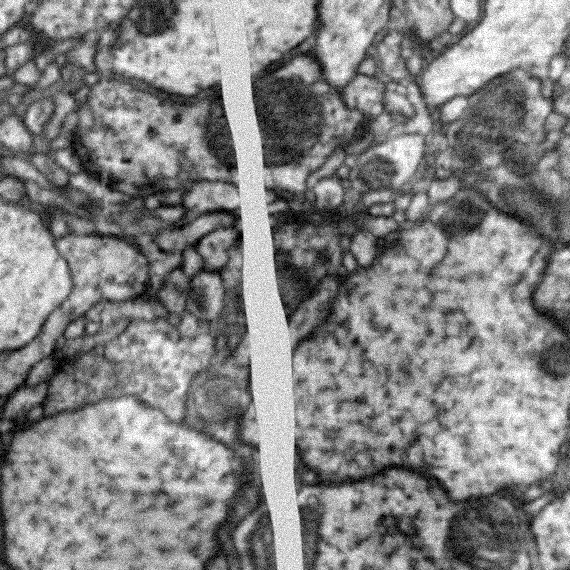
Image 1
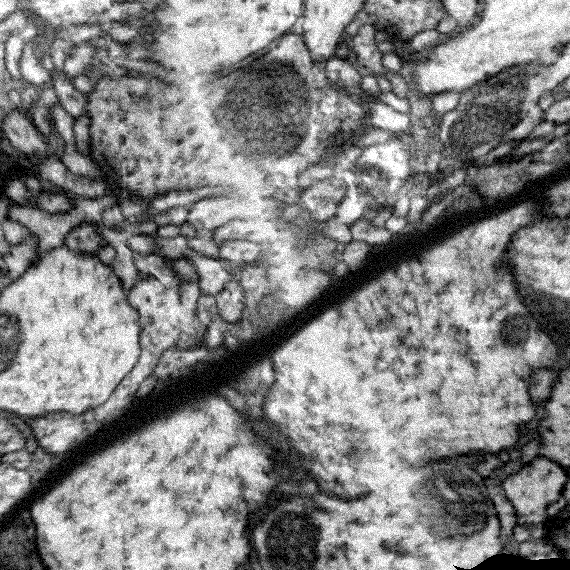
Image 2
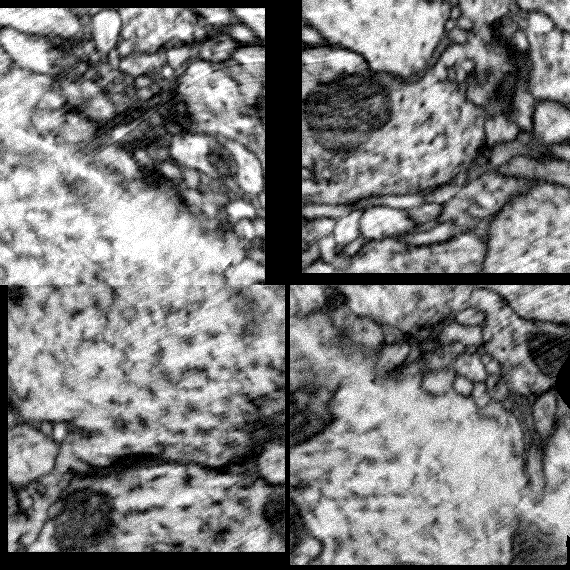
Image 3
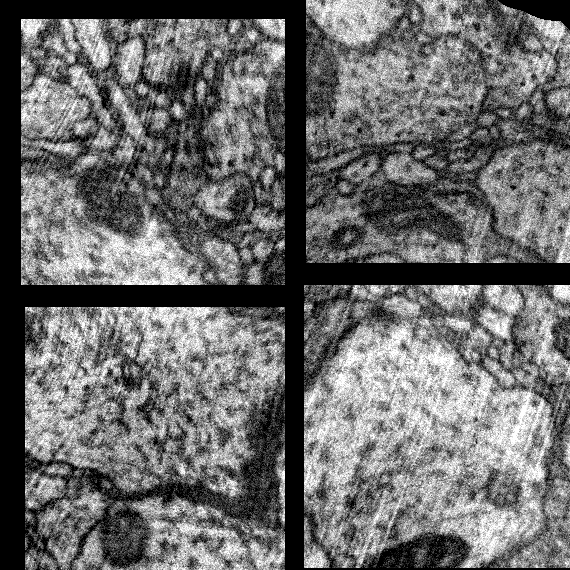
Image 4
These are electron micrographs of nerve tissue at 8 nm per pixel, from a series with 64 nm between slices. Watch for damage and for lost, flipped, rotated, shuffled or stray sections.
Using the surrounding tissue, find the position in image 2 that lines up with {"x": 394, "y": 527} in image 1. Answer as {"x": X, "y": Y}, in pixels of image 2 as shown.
{"x": 404, "y": 546}

